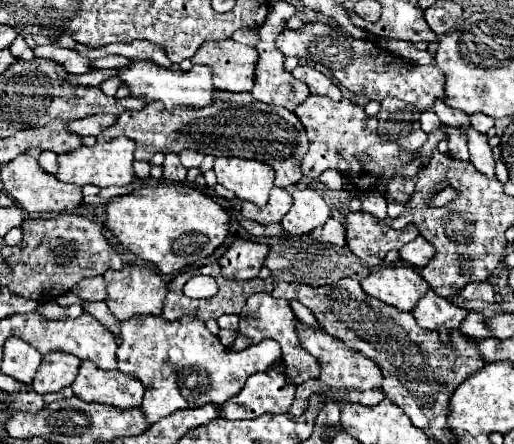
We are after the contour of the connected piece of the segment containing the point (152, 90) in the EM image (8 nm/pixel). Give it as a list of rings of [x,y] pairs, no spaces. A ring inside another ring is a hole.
[[[130,63],[128,67],[118,69],[118,77],[124,85],[128,85],[132,97],[142,97],[144,103],[150,101],[162,101],[166,109],[174,109],[178,105],[182,107],[206,107],[212,103],[212,71],[206,65],[194,65],[190,71],[180,71],[180,69],[164,69],[154,63]]]

